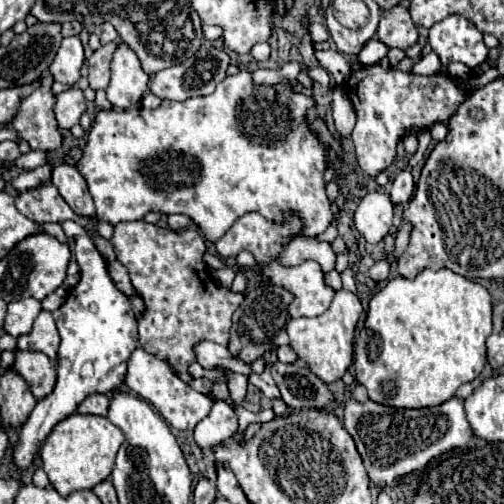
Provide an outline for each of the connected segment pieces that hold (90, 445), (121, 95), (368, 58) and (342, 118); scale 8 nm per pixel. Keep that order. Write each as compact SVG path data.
M70 414L54 426L50 436L42 444L42 468L60 496L68 496L74 490L90 490L112 474L114 458L122 442L122 430L114 426L108 418L94 414Z
M120 44L120 48L114 52L112 80L106 88L106 96L112 106L120 110L136 108L142 94L148 90L148 80L150 76L142 70L138 56L126 44Z
M370 40L370 42L362 48L362 52L358 54L358 62L362 62L364 66L370 66L370 64L380 62L386 54L388 54L388 48L386 48L384 42L380 42L380 40Z
M337 87L332 94L332 114L335 127L342 136L348 136L356 123L354 106L350 99L344 94L344 89Z

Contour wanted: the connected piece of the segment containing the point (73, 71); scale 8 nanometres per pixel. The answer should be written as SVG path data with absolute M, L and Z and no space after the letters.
M70 36L62 40L62 46L50 64L50 74L54 80L72 86L80 78L80 68L84 62L84 50L78 36Z

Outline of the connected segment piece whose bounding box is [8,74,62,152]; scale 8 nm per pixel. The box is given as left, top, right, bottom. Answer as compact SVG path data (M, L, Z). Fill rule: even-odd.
M42 76L40 84L42 86L34 90L34 94L22 100L18 118L8 126L12 126L20 134L20 140L26 140L32 150L48 152L60 148L62 136L52 112L56 102L56 96L50 92L52 76Z

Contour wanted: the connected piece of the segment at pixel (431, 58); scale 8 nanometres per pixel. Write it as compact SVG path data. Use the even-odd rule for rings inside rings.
M432 52L432 54L426 54L422 56L414 68L412 68L412 74L418 74L418 76L430 76L430 74L436 74L440 70L440 60L438 56Z

